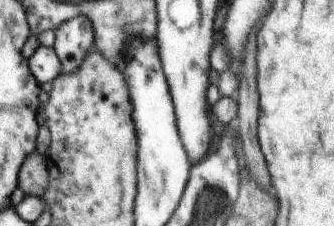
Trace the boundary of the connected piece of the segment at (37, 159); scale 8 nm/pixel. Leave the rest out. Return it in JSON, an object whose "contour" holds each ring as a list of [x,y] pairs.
{"contour":[[[35,151],[29,154],[18,173],[18,185],[22,195],[33,194],[43,198],[48,186],[46,156]]]}

